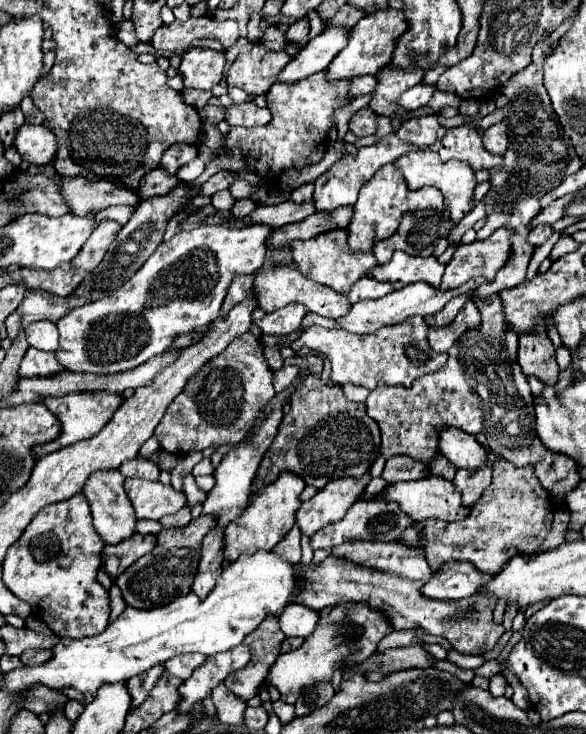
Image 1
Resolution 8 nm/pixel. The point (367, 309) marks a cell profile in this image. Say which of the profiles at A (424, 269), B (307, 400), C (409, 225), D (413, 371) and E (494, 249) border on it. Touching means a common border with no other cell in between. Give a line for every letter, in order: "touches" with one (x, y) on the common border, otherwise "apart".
A: touches (416, 282)
B: apart
C: apart
D: touches (368, 332)
E: touches (464, 284)

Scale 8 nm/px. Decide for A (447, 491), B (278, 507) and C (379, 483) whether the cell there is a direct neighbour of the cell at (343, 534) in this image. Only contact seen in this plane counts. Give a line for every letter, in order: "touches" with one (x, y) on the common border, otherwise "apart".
A: touches (399, 507)
B: apart
C: touches (367, 500)

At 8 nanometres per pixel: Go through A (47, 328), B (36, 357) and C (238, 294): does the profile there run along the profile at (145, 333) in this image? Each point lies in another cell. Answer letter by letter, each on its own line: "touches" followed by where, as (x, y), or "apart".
A: touches (58, 337)
B: touches (59, 361)
C: touches (229, 287)

